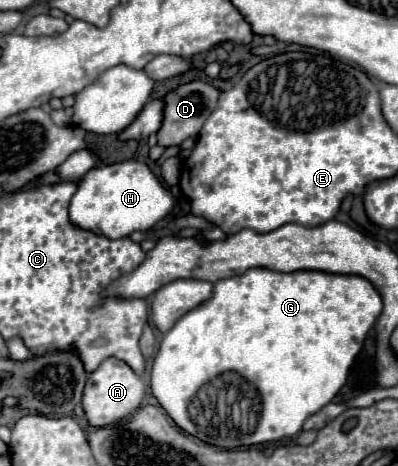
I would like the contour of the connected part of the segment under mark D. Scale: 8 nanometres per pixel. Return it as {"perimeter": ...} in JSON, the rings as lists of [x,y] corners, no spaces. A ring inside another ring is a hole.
{"perimeter":[[[190,81],[190,83],[180,85],[178,89],[166,93],[164,95],[164,119],[162,119],[162,127],[156,135],[158,145],[162,145],[162,147],[180,145],[184,139],[198,135],[200,127],[204,125],[208,115],[214,111],[218,95],[220,95],[220,91],[206,81]]]}

